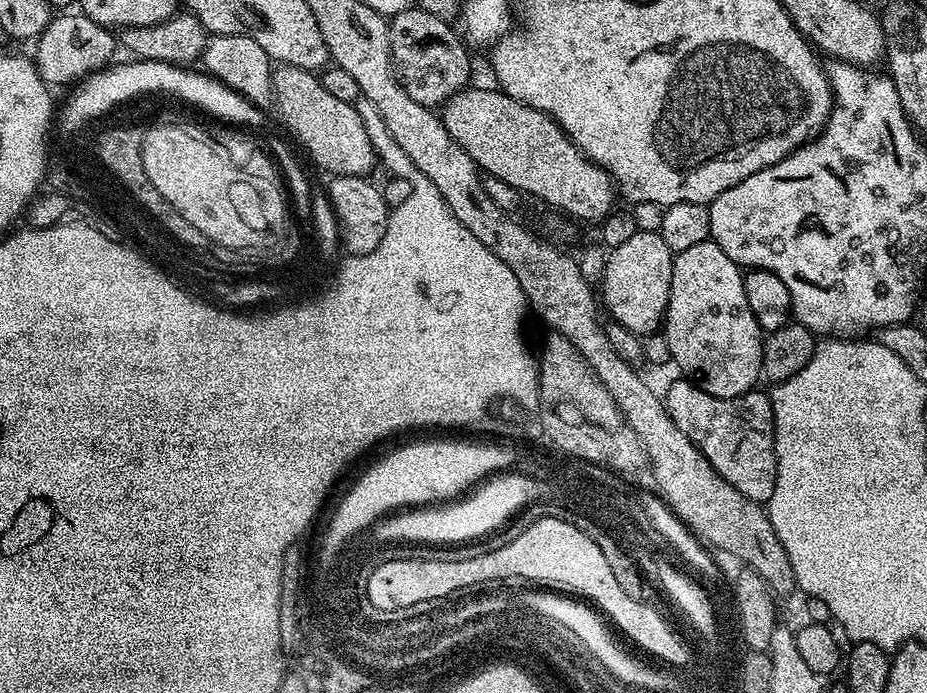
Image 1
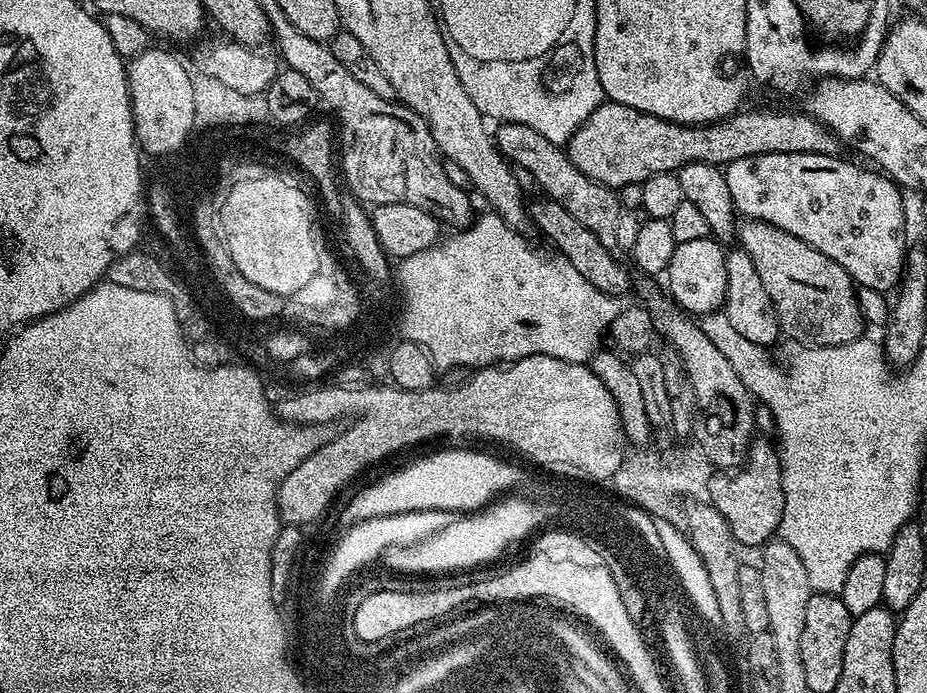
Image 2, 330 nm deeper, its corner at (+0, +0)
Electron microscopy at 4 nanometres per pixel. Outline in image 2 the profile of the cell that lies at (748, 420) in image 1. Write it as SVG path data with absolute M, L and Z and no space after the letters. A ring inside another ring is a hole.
M768 438L753 439L743 465L731 474L713 475L707 492L712 506L718 510L718 514L722 514L722 518L726 518L737 544L745 549L759 549L767 544L780 531L784 505L782 470L777 445L773 441L771 444Z

